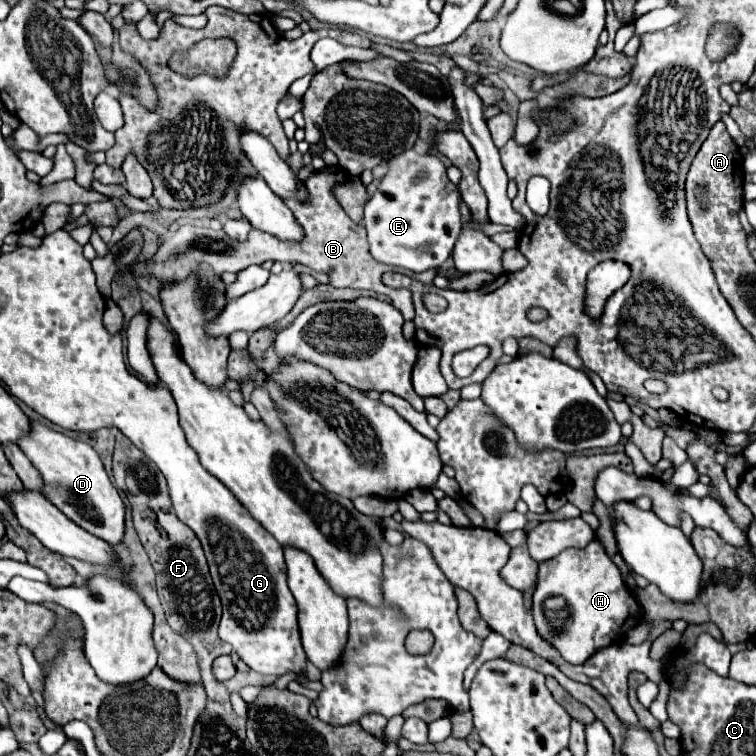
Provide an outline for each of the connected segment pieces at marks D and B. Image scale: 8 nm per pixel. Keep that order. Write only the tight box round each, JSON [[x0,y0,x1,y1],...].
[[16,422,124,544],[134,166,394,296]]

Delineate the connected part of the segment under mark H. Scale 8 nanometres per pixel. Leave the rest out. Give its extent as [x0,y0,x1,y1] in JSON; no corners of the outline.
[532,537,642,664]

